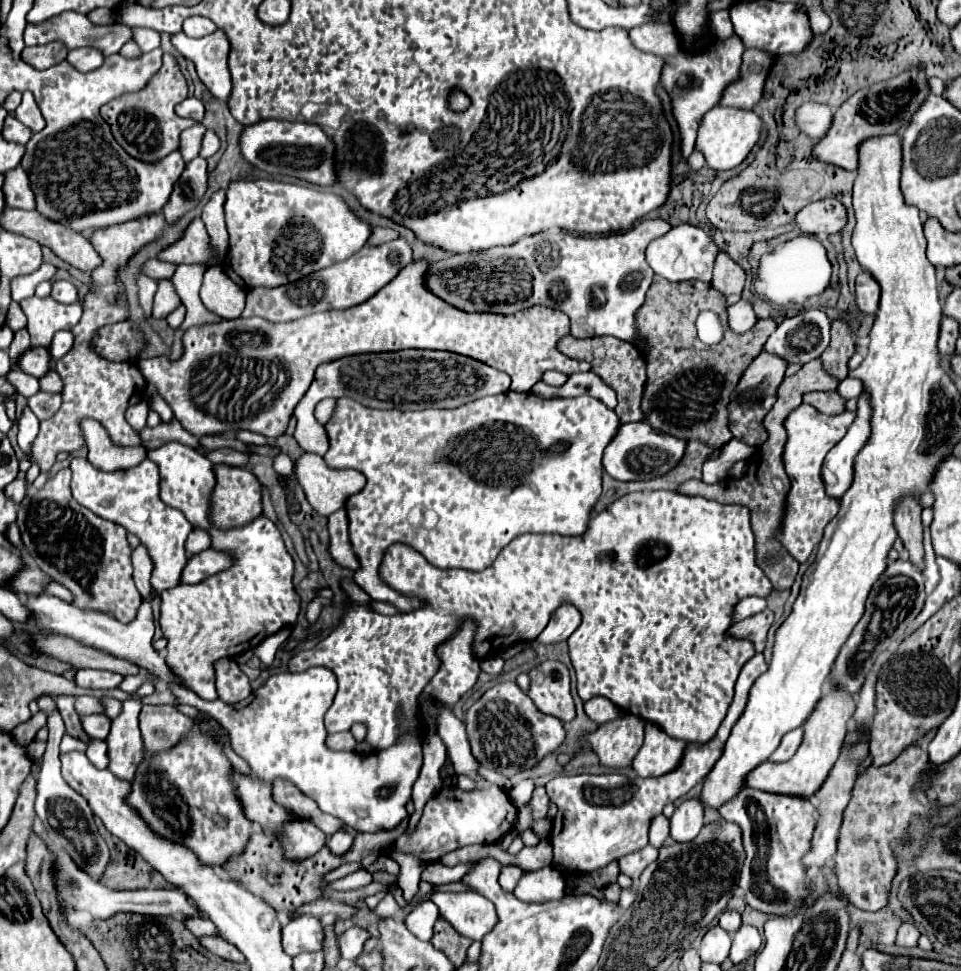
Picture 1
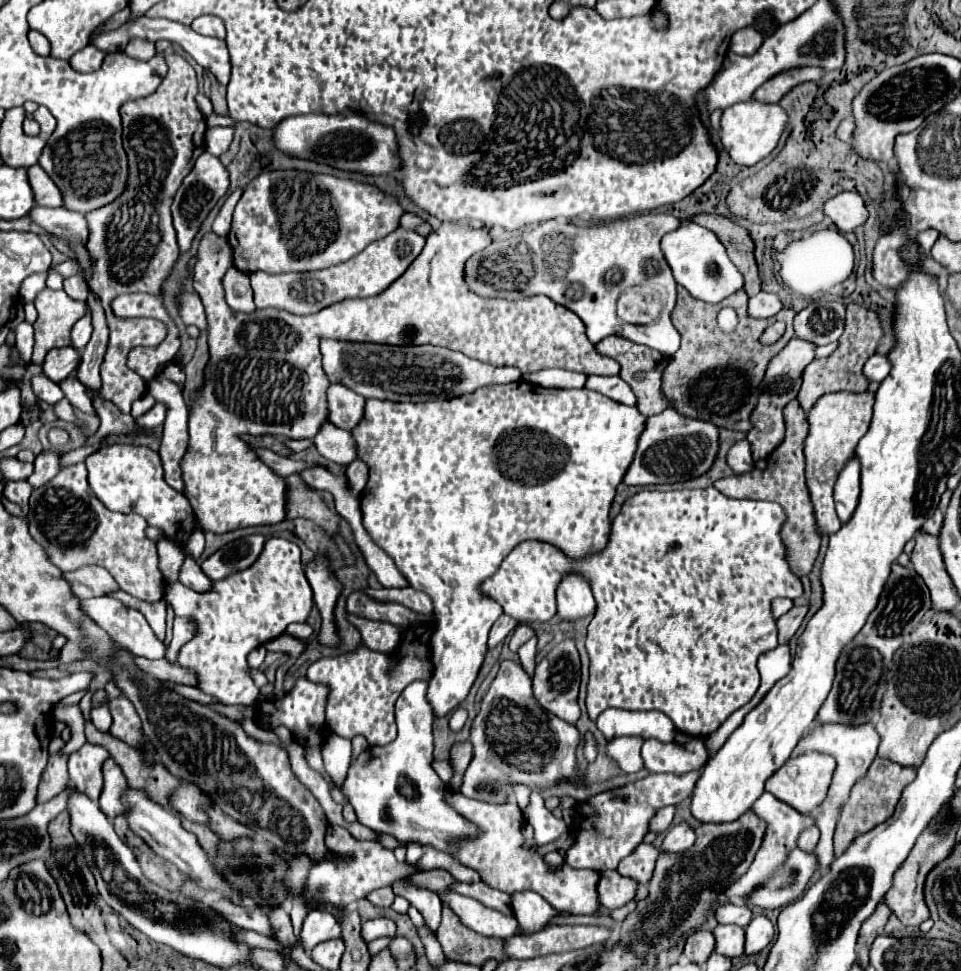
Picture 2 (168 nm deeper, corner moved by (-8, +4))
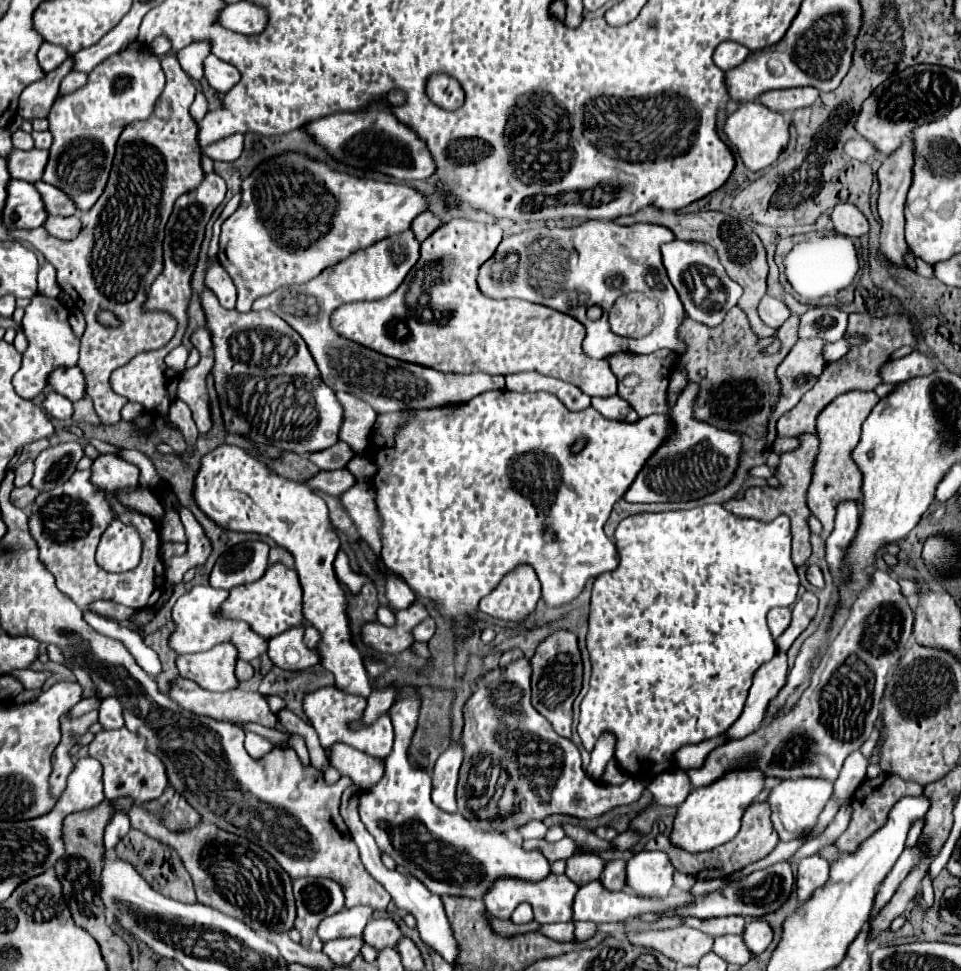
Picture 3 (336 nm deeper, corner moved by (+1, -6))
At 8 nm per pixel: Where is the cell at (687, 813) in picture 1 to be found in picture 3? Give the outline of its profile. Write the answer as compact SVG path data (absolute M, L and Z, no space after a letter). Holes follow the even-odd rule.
M640 850L626 866L628 886L638 896L668 896L674 882L674 866L662 850Z

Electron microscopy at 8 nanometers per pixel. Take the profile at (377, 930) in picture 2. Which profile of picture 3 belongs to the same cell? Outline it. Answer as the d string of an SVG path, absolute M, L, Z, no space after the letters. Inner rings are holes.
M378 918L378 920L370 920L364 928L364 942L374 946L376 950L388 948L388 946L396 946L400 940L402 932L400 928L394 924L394 920L390 918Z

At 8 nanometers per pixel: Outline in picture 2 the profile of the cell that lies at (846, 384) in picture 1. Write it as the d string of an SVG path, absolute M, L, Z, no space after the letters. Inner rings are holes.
M875 354L867 360L865 364L865 376L871 380L871 382L881 382L883 378L887 378L887 374L891 372L891 362L887 356L881 356L881 354Z

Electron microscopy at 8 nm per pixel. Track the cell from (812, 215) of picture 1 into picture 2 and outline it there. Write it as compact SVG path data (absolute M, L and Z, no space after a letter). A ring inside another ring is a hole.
M843 192L831 198L823 212L841 232L853 232L855 228L863 226L869 218L869 212L863 204L863 198L857 192Z

